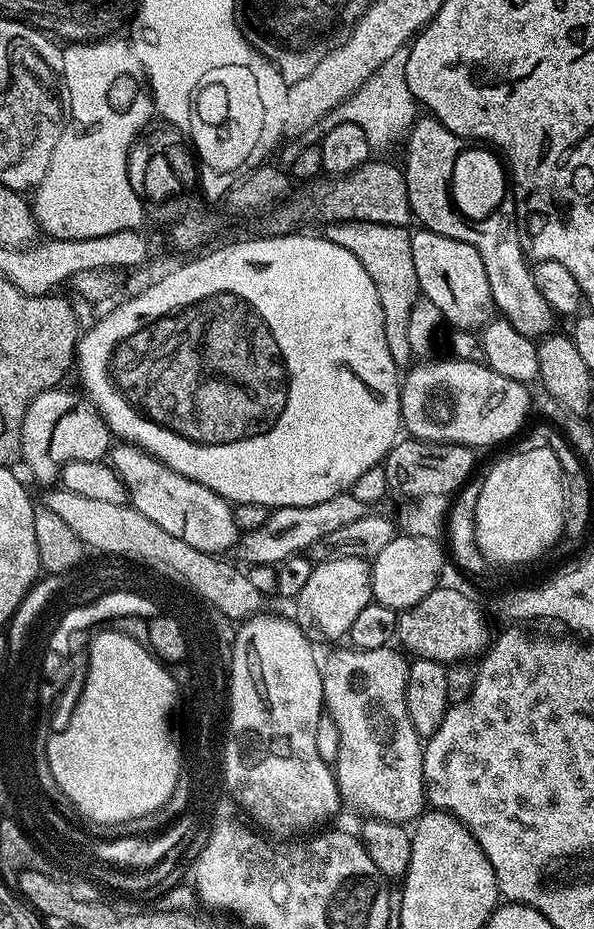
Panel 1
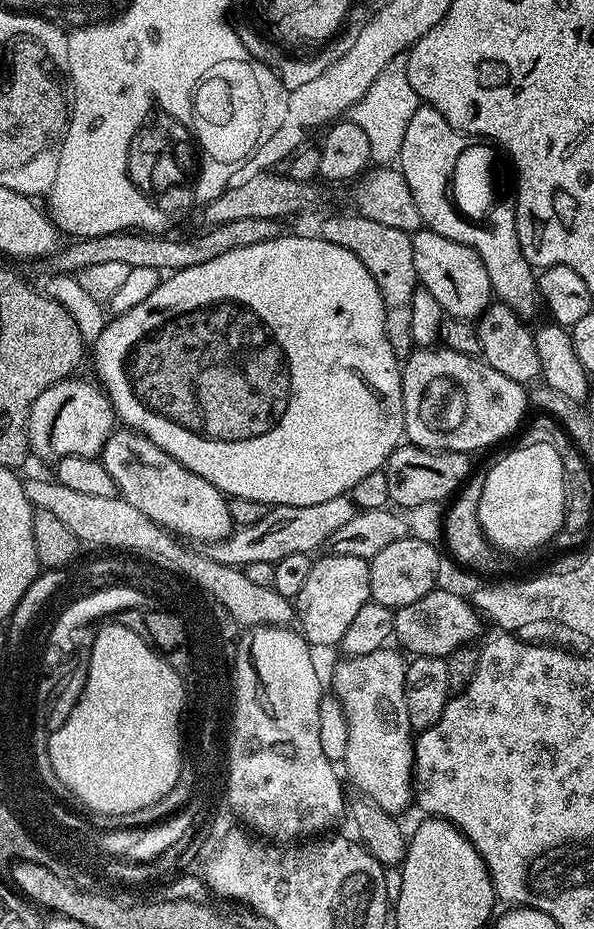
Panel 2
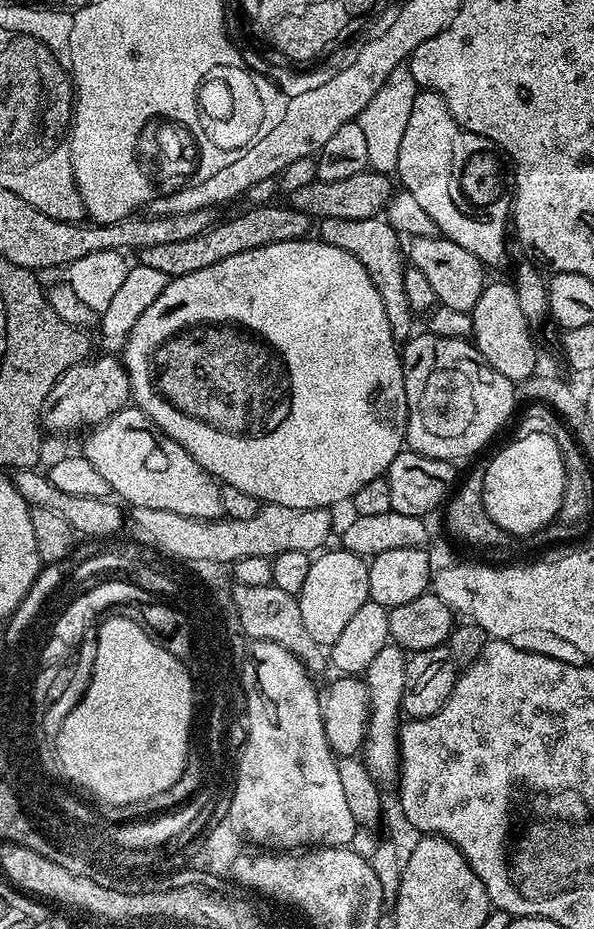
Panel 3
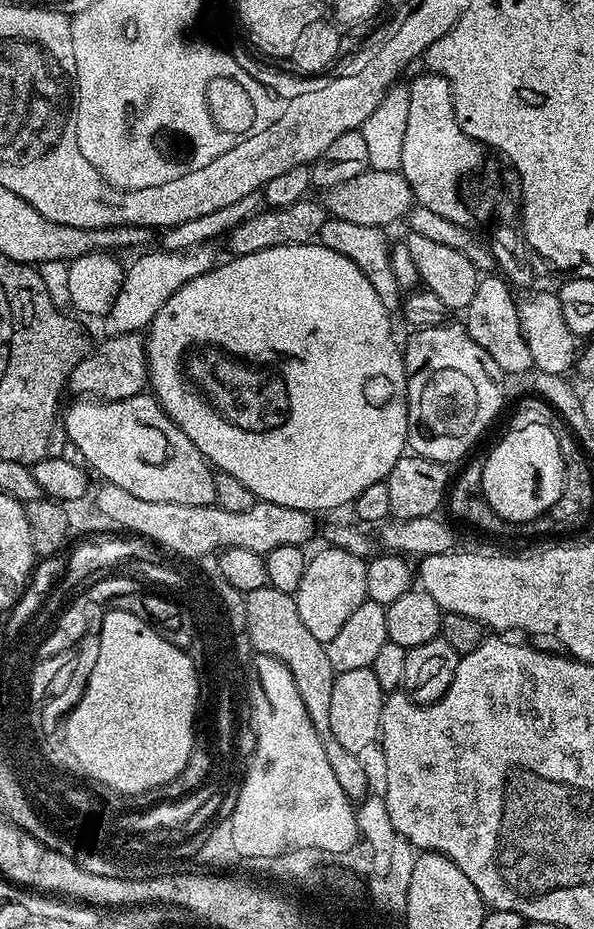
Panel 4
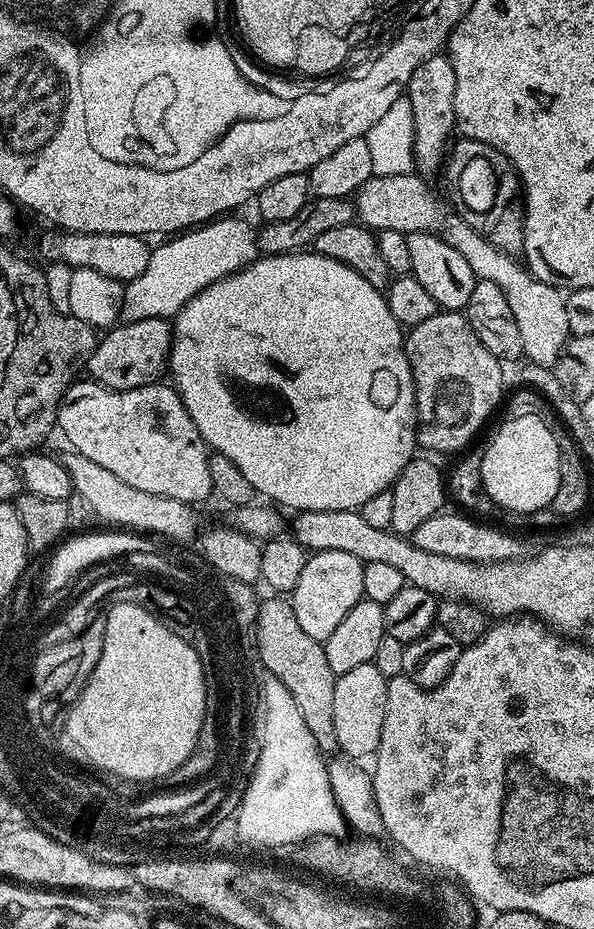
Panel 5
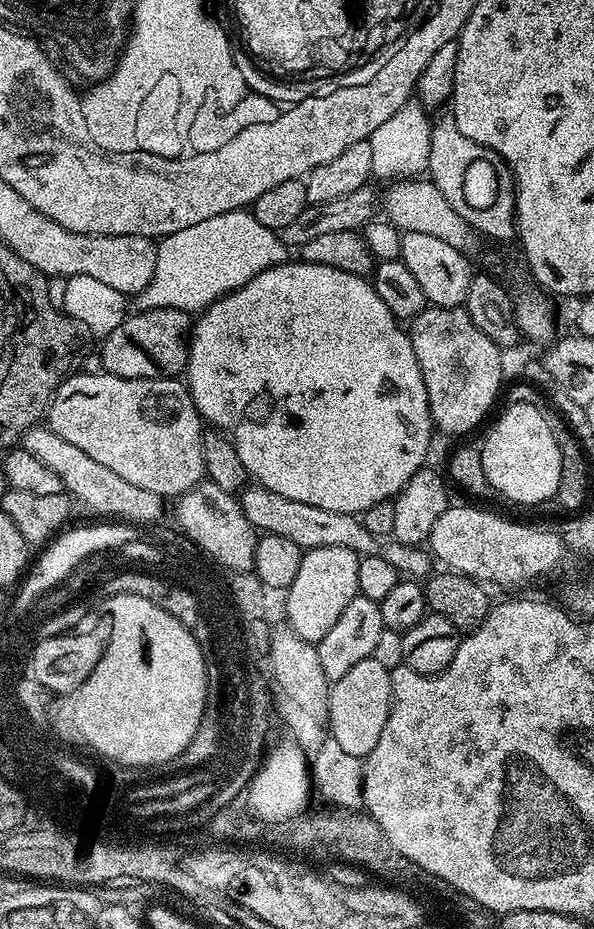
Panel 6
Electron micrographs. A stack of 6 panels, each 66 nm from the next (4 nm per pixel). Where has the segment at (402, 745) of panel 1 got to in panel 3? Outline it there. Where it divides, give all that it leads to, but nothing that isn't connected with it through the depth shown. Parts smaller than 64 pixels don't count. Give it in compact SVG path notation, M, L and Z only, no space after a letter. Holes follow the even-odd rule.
M389 642L374 662L362 674L362 681L368 688L368 726L362 747L362 759L368 765L368 771L377 781L385 782L397 775L400 770L400 726L402 723L402 690L406 682L405 649Z

